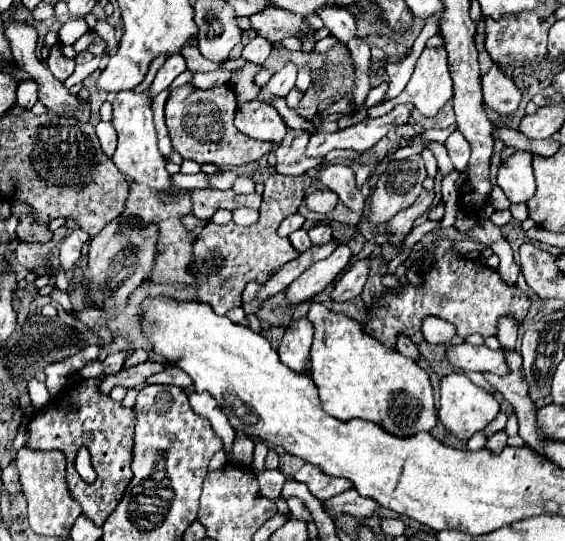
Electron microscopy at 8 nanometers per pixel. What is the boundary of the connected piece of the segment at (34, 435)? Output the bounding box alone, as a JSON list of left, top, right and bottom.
[27,375,137,525]

